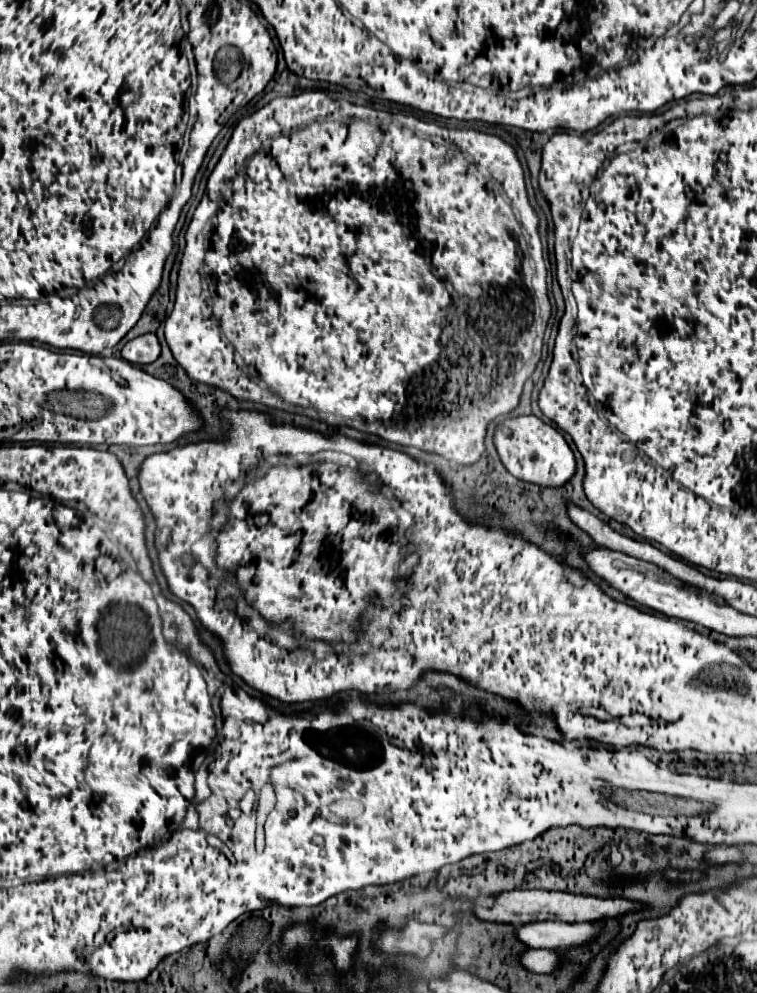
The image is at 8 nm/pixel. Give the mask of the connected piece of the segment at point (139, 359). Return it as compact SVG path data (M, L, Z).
M154 333L140 335L128 341L122 349L122 359L126 359L128 363L136 363L136 365L152 363L158 359L158 355L160 355L160 343Z

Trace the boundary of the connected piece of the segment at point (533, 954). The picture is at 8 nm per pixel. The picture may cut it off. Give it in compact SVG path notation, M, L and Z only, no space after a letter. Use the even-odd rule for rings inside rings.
M528 949L528 953L520 957L522 965L528 967L528 971L532 973L552 973L558 967L560 959L562 959L560 953L548 949Z

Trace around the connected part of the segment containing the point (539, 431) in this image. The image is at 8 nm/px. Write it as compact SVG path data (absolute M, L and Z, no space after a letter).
M522 415L506 419L496 427L494 445L504 467L518 479L534 483L538 487L564 487L576 473L576 459L566 439L548 423L536 415Z

